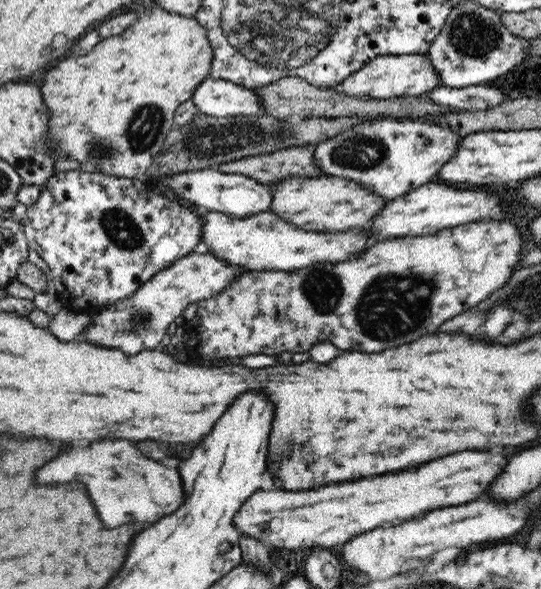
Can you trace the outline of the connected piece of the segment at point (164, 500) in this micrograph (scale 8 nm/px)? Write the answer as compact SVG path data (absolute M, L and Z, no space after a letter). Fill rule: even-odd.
M97 439L89 447L65 449L43 465L35 479L37 483L83 483L105 527L119 527L129 521L155 523L177 510L183 499L177 467L173 463L157 463L143 457L127 439Z

